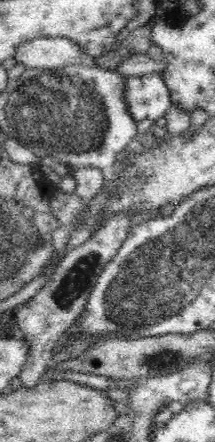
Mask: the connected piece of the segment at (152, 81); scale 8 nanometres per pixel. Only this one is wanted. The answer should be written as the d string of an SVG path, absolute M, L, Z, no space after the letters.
M160 73L123 77L127 110L135 123L147 119L157 121L158 118L166 117L172 102L169 89Z

